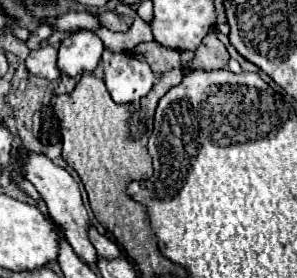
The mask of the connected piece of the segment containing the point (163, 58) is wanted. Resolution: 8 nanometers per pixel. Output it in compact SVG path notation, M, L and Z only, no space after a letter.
M156 41L138 45L136 51L134 51L134 57L144 59L146 63L150 63L154 73L158 73L158 75L162 75L162 73L166 73L174 67L182 67L178 51L176 49L166 49L162 45L158 45Z

